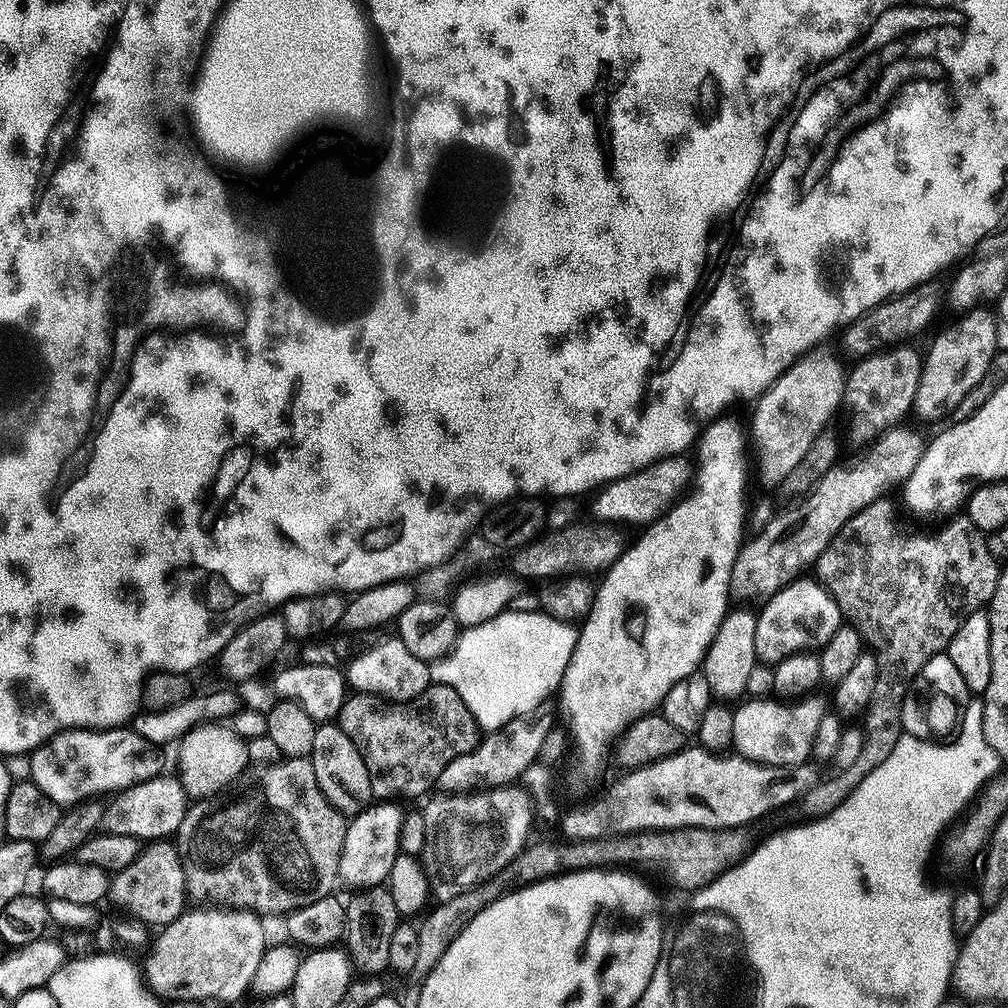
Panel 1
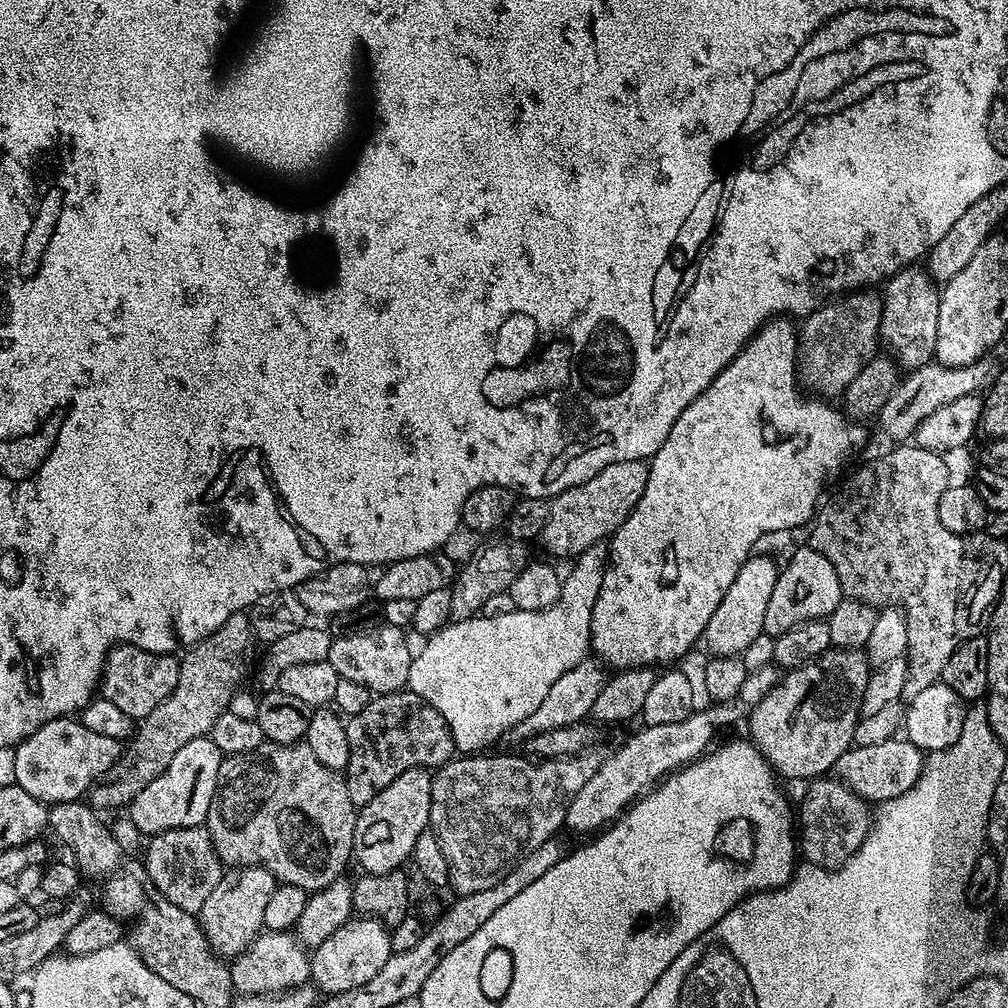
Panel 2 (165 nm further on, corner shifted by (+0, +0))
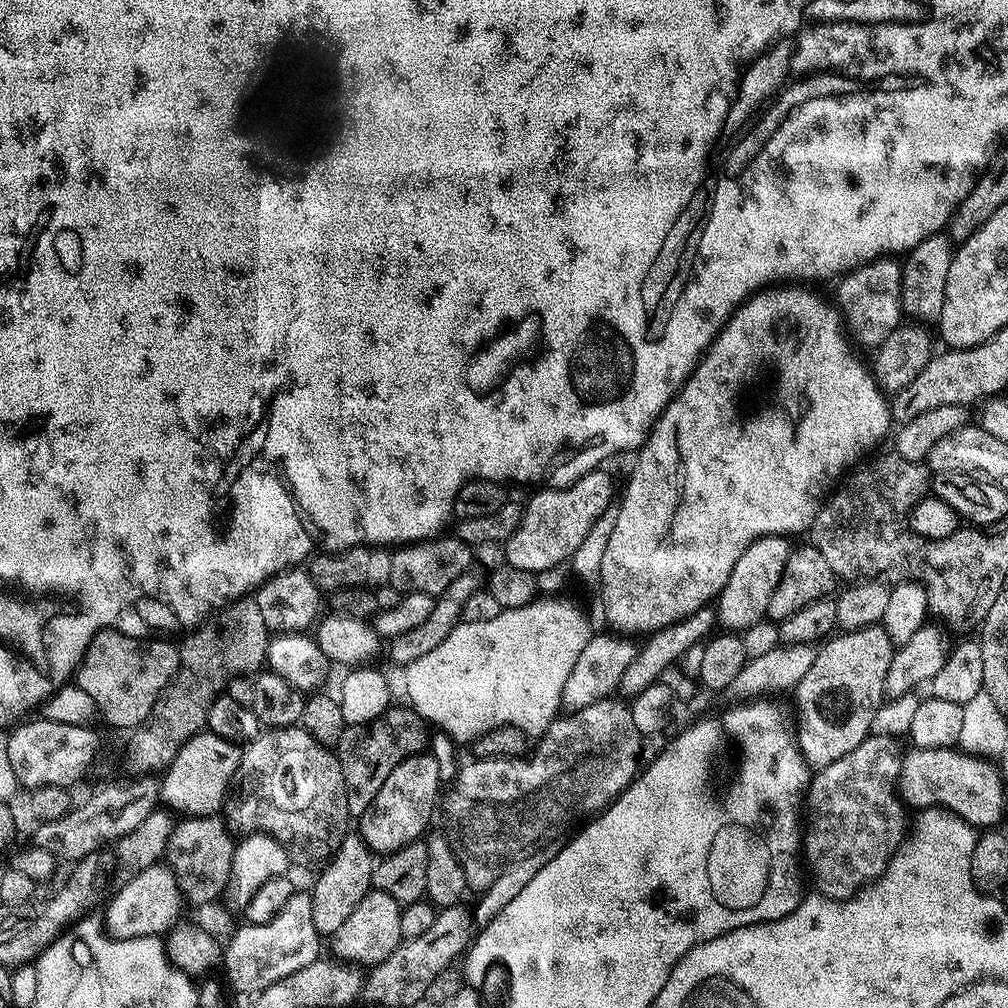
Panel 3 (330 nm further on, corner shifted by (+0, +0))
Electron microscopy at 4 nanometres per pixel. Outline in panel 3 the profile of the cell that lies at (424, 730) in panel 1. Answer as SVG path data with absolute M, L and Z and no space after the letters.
M400 708L384 713L368 724L353 724L345 727L342 738L334 746L336 757L342 766L342 778L346 782L346 810L349 817L359 818L370 810L382 782L390 778L390 773L398 762L421 755L429 743L429 735L424 734L425 723L413 711Z

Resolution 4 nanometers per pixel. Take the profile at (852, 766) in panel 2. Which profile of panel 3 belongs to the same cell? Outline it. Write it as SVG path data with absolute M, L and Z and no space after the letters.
M917 748L907 753L898 792L909 809L943 810L977 830L992 830L1004 816L1005 777L991 759L952 748Z

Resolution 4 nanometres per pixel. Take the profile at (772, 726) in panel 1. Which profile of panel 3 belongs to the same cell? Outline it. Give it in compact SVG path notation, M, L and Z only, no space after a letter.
M882 626L841 631L823 641L814 666L794 689L800 702L798 743L809 768L819 770L838 762L842 754L850 754L870 735L874 714L886 699L886 672L890 670L893 651L892 640Z

